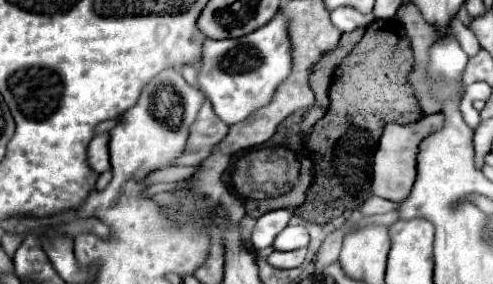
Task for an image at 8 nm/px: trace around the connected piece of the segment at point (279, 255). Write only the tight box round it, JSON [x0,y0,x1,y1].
[268,248,306,268]

